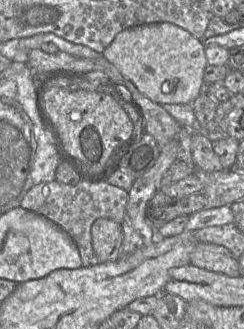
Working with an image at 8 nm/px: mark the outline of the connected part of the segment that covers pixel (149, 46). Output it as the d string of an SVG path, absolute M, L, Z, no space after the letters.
M154 23L119 32L102 56L151 101L158 104L187 104L205 90L203 73L208 65L204 44L172 23Z

